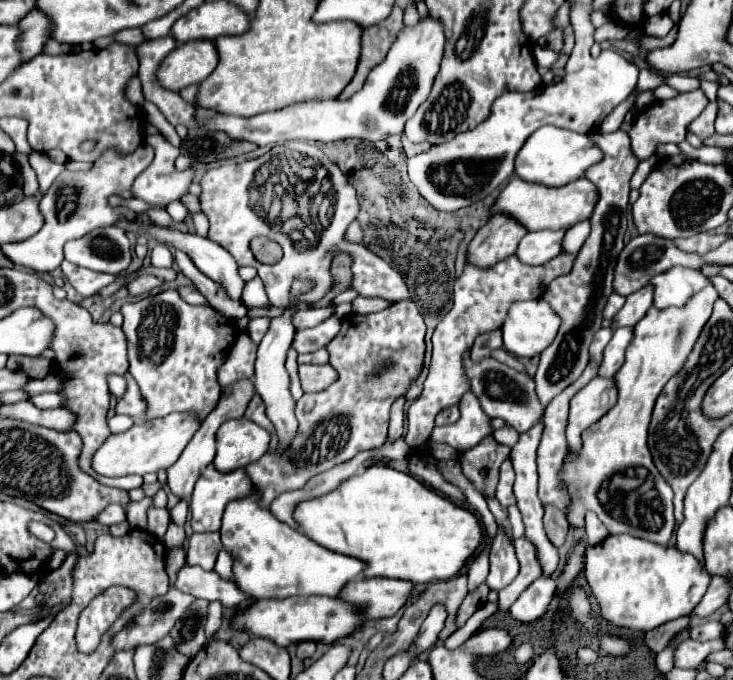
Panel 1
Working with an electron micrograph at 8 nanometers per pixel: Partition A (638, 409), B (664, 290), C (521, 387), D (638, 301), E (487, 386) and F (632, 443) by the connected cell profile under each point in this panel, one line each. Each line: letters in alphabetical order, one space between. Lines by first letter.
A F
B
C E
D

